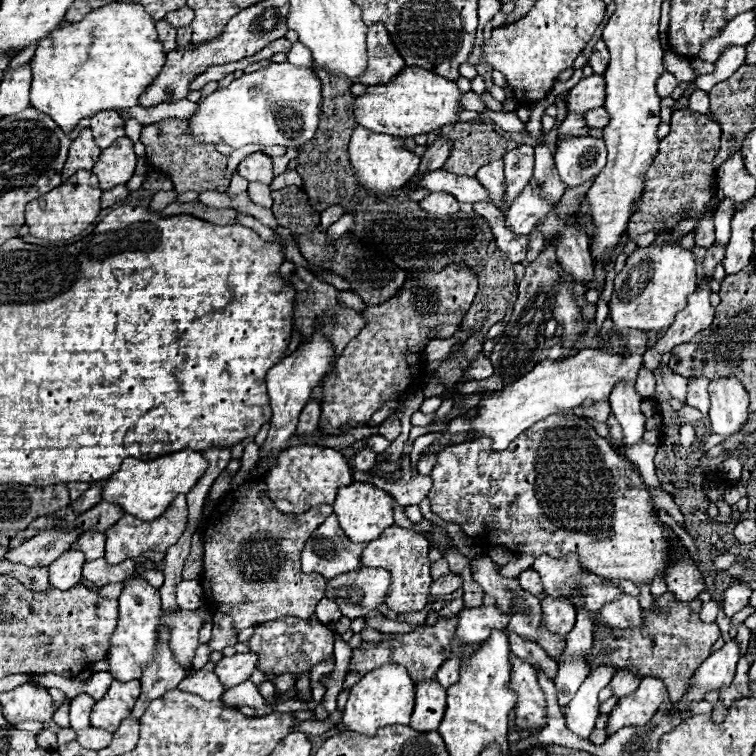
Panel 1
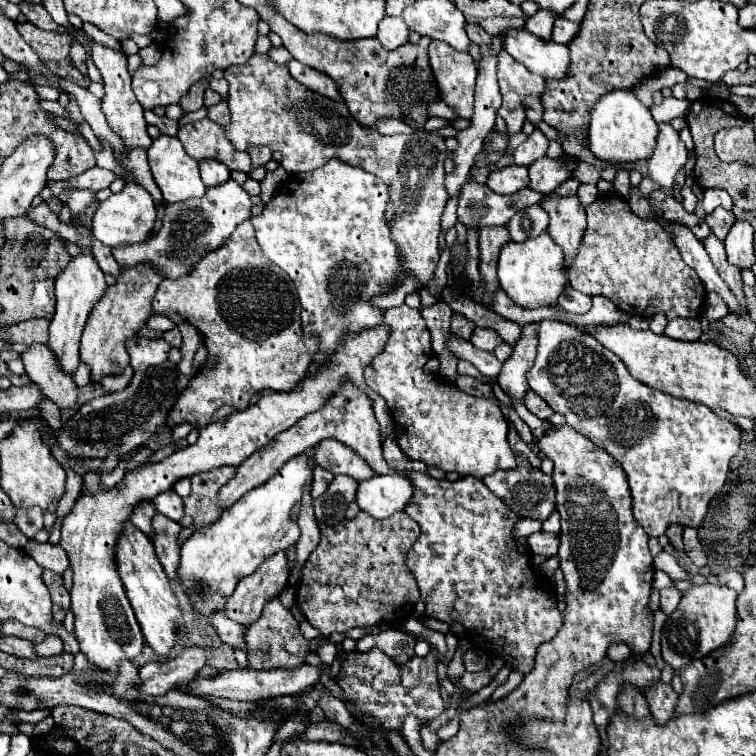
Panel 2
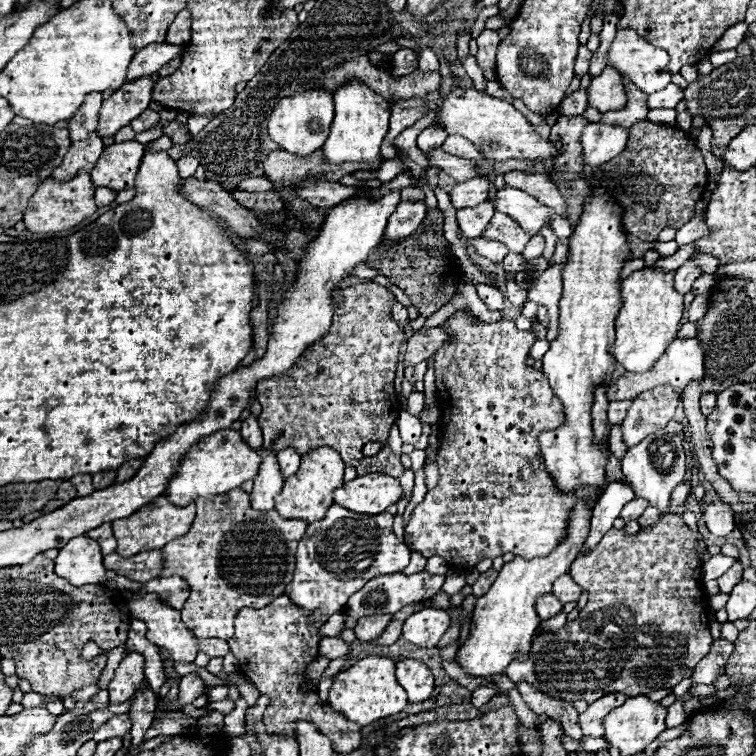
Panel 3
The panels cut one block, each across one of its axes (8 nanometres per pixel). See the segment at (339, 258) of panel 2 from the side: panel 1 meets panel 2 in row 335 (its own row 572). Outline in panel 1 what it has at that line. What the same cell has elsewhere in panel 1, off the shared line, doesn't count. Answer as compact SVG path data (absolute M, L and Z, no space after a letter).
M330 514L310 536L302 550L302 572L322 574L326 580L362 568L360 556L366 544L352 542Z

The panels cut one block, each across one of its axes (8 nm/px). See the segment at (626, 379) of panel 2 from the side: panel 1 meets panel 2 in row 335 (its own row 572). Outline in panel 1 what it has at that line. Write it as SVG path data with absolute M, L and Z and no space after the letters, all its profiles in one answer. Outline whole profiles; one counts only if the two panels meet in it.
M538 556L532 564L532 568L540 574L542 584L544 584L544 596L552 596L552 598L570 598L570 602L578 608L578 606L586 606L586 610L594 610L592 618L594 618L594 632L600 630L606 624L600 624L598 618L598 610L602 608L602 604L610 602L614 596L618 596L622 590L618 586L612 584L604 584L600 576L594 576L592 572L584 570L578 562L578 558L570 556L570 558L550 558L550 556Z

